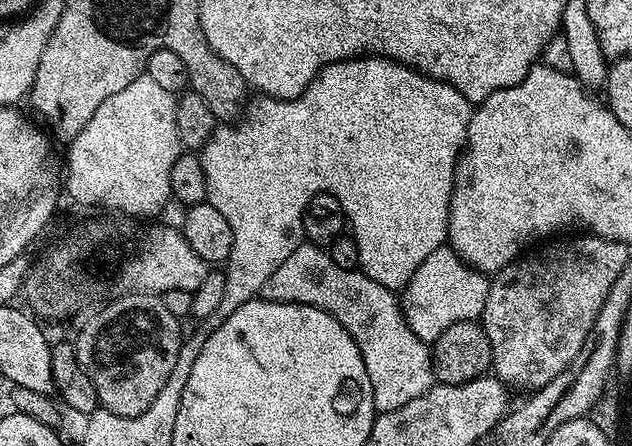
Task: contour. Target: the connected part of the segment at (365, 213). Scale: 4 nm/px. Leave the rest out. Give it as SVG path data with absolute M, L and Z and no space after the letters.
M366 56L352 61L336 61L325 65L317 72L317 76L313 78L311 84L305 88L303 95L290 101L280 101L277 97L264 95L258 96L256 99L258 101L250 100L248 102L247 108L240 118L241 125L233 125L237 123L222 124L214 129L209 142L199 150L203 175L207 179L207 203L211 207L215 207L215 211L221 212L223 219L227 219L233 236L231 255L223 265L225 274L223 300L219 302L219 307L210 317L204 318L203 325L206 325L206 330L217 329L227 319L227 315L239 311L239 307L243 307L243 303L254 300L260 294L263 283L267 283L267 279L271 279L275 267L279 263L283 263L283 259L287 259L287 255L291 255L291 251L295 251L295 247L299 247L305 241L303 211L309 200L320 193L330 193L335 195L335 199L339 199L345 212L348 228L359 247L360 272L375 279L375 283L383 283L383 287L394 291L404 290L411 275L419 267L419 263L423 263L423 259L427 259L427 255L431 255L431 251L446 244L449 235L449 204L453 194L453 180L457 174L457 162L467 145L469 120L473 117L470 101L463 95L459 95L459 91L455 91L455 87L437 81L434 77L424 77L416 69L409 69L397 61L389 61L385 57Z

